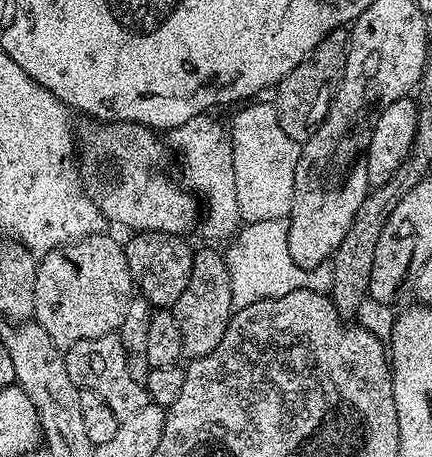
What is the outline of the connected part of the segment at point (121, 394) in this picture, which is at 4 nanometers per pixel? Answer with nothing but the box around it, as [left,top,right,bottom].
[63,334,151,421]

